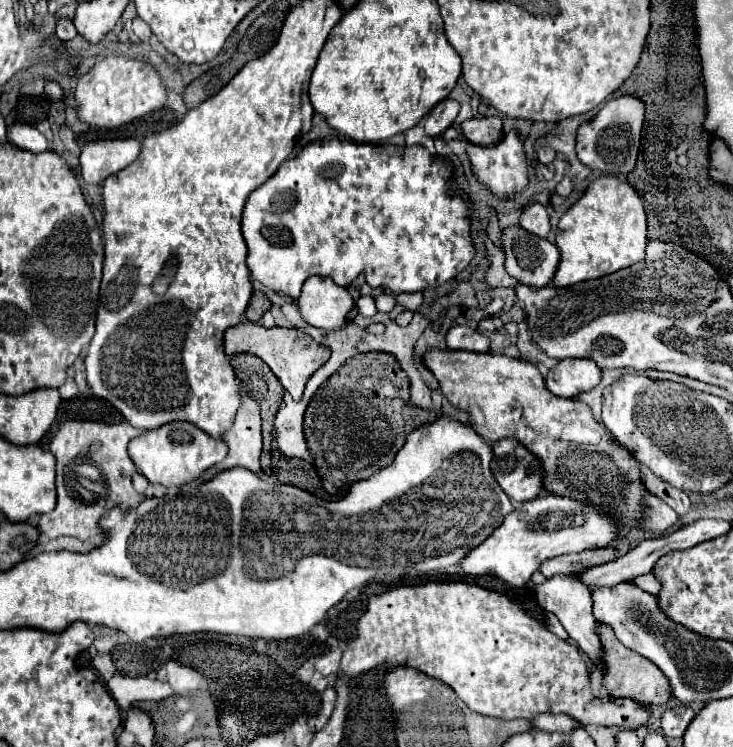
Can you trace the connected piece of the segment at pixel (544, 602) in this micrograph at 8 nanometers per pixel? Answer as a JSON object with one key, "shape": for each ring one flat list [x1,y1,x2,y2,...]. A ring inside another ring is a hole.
{"shape":[[577,573,553,575,543,585,537,585,535,587,535,593,537,593,537,603,543,609,551,609,551,613,555,613,559,617,561,625,569,633,569,639,573,639,575,643,579,643,579,647,585,653,589,653,597,661,597,665,601,667,601,643,599,643,599,637,597,637,597,623,595,623,595,617,591,613,591,605,593,605,591,591,579,579,579,575]]}

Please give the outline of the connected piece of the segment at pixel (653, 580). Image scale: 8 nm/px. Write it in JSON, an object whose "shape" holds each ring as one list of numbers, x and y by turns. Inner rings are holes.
{"shape":[[653,573,639,575,637,579,633,579,633,583,639,585,639,587,643,587,645,591,649,591,649,593,653,593,653,595,657,595,657,593,661,591,661,583,659,583,659,579,657,579]]}

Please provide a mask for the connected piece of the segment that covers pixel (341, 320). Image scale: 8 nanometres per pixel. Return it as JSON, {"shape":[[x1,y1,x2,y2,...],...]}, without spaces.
{"shape":[[311,277,305,281,299,309,303,319,323,331,339,331,347,325,347,315,355,301,345,287,339,287,329,277]]}

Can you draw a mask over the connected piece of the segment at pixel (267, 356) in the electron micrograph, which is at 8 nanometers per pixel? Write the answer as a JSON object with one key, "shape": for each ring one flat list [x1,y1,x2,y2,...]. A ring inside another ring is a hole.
{"shape":[[241,321,235,327,229,327,225,331,225,353,237,355,237,353,251,353,259,359,263,359,271,371,275,373,275,377,281,381,281,385,285,387,285,391,295,399,301,401,303,397,303,389,305,383,309,381,309,377,329,359,331,351,325,345,319,345,317,341,313,341,307,333,303,333,301,329,285,329,285,327,273,327,267,329,259,323,253,321]]}

